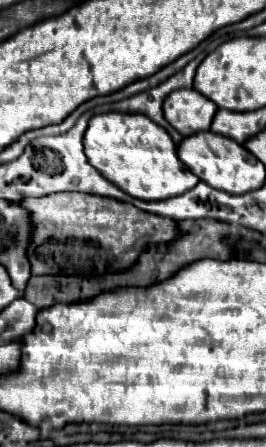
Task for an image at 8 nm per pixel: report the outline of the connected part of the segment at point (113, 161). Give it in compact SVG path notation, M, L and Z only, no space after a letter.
M112 111L94 115L84 133L84 153L110 183L130 197L144 201L160 201L182 195L200 181L178 159L176 145L168 131L142 113Z

